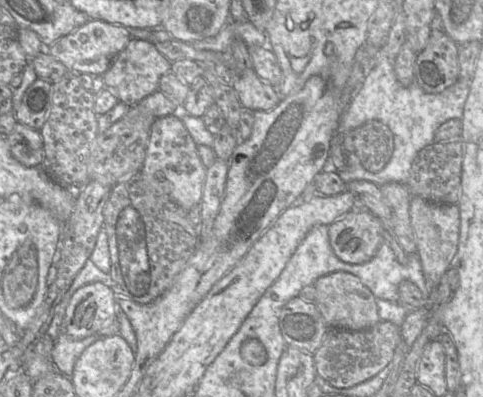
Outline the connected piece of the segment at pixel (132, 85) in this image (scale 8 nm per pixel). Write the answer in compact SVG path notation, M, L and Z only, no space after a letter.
M132 38L101 78L120 102L132 107L156 92L161 78L169 72L172 72L172 62L161 54L153 43Z

